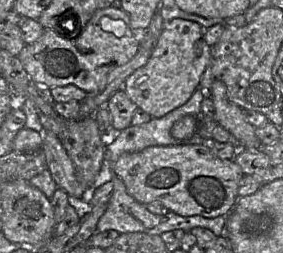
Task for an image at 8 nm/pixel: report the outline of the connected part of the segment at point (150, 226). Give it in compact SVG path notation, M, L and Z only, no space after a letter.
M116 175L112 176L113 192L111 199L107 204L105 213L99 219L96 230L97 232L104 232L108 230L115 230L119 234L142 232L149 235L161 235L165 232L181 229L185 232L190 232L195 227L202 227L212 231L217 237L225 236L226 216L218 216L215 218L204 218L202 216L188 216L183 217L172 211L164 215L156 215L151 213L145 205L136 201L130 194L128 194L125 184L122 179Z

